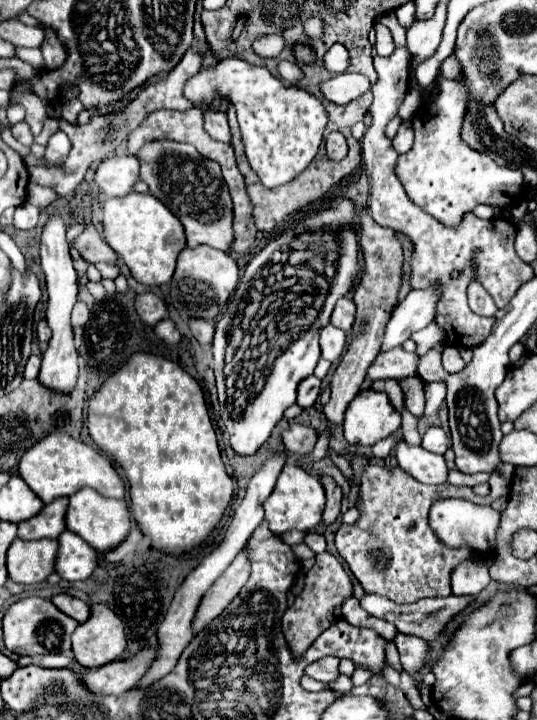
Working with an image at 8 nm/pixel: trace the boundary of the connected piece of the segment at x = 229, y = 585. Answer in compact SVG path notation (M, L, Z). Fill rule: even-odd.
M245 546L229 564L229 568L217 578L217 582L209 588L209 592L203 596L193 620L193 632L203 630L211 620L223 614L225 608L231 604L231 600L245 586L249 576L251 576L251 562L247 558L247 546Z

